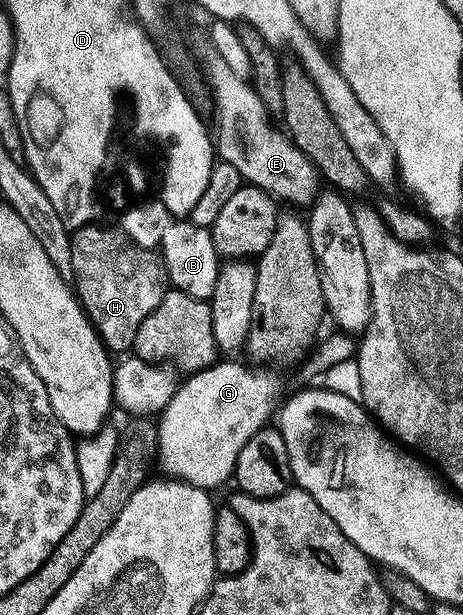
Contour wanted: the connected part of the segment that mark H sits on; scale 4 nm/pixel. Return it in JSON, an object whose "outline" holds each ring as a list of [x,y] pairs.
{"outline":[[[94,223],[86,224],[71,234],[70,256],[72,287],[81,307],[106,349],[120,355],[131,350],[142,321],[161,304],[168,280],[161,256],[155,250],[133,243],[120,245],[121,236],[115,233],[103,231]]]}

